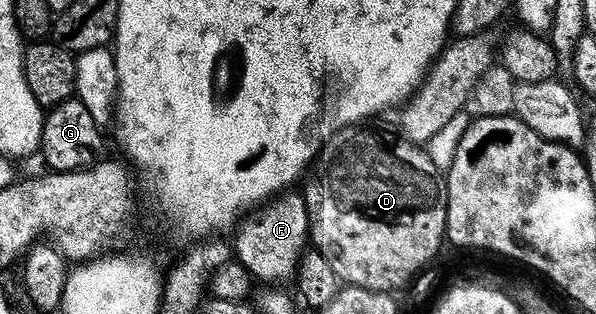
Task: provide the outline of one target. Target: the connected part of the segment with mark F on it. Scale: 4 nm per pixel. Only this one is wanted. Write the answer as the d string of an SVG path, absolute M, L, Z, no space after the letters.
M296 191L285 192L269 201L255 215L249 216L239 226L238 232L234 253L239 263L249 271L254 270L257 282L268 281L264 283L272 287L283 286L283 281L291 277L293 280L299 274L300 261L310 245L307 200L301 194L299 197Z

